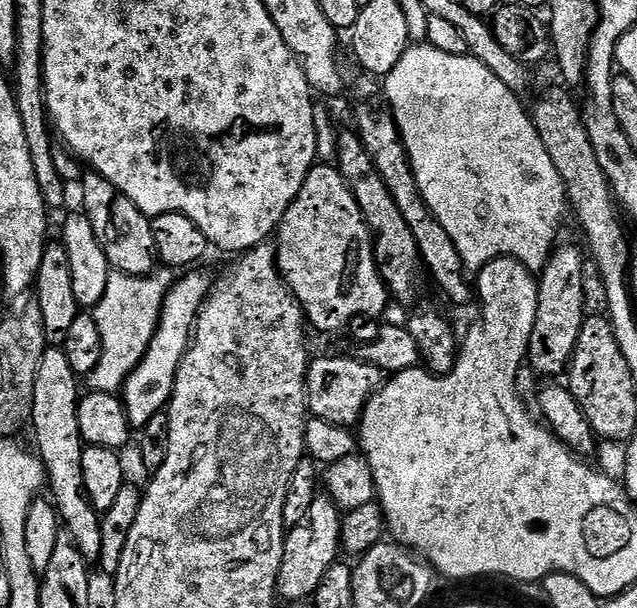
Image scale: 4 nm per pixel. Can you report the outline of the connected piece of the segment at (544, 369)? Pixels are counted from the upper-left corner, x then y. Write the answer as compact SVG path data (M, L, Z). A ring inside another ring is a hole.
M563 243L549 255L548 262L538 275L538 317L534 321L534 333L530 333L526 356L527 366L532 366L540 375L548 375L544 377L560 377L567 372L586 318L584 259L578 248Z

